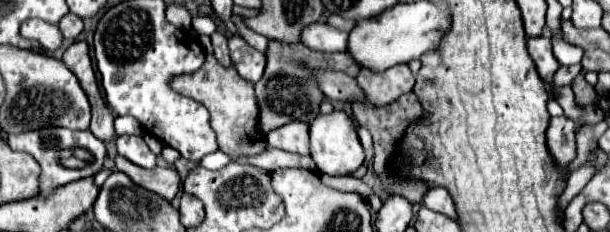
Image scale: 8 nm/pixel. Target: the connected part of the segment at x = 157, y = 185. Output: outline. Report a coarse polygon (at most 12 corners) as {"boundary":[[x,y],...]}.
{"boundary":[[122,156],[116,168],[166,200],[180,188],[176,168],[144,170]]}

